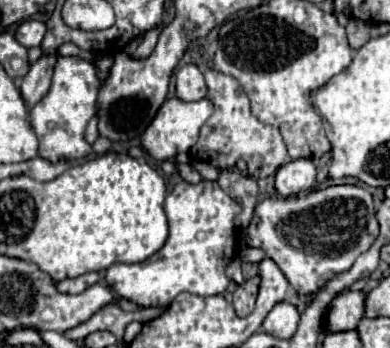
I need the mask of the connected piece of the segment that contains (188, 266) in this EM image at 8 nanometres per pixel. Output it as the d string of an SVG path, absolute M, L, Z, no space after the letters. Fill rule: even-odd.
M202 180L198 184L176 184L166 196L164 210L170 226L166 244L144 262L110 266L106 272L106 282L120 298L126 298L142 308L160 310L168 308L180 292L198 296L222 294L230 284L226 266L236 256L238 242L234 220L242 212L242 206L222 192L218 182Z

